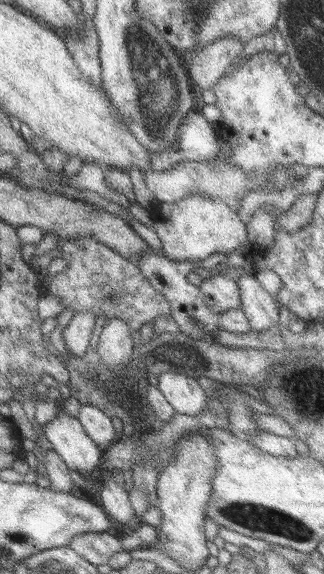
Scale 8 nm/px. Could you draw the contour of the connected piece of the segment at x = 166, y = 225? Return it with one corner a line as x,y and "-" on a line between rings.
198,193
186,195
172,203
158,202
147,212
154,222
152,230
160,240
163,255
176,262
196,262
212,253
227,254
247,241
245,224
234,210
218,199
210,199

